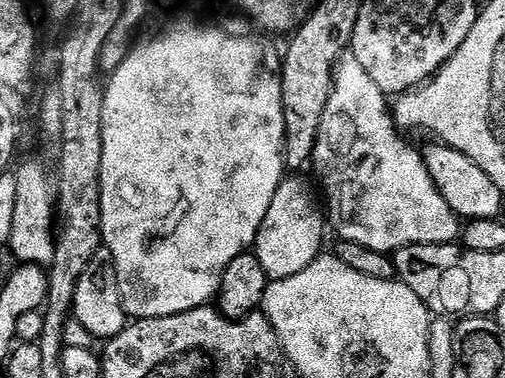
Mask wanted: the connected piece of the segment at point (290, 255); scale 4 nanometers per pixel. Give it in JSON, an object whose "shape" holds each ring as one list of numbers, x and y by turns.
{"shape":[[282,178,279,189,271,201,271,209,267,209,267,217,263,217,263,225,259,229,255,244,255,254,259,265,265,270,266,276,270,280,286,279,287,277,295,277,295,273,303,273,303,269,307,269,307,265,316,261,317,256,323,251,323,247,321,247,322,208,321,211,317,208,317,203,313,200,313,195,303,180,289,178]]}

